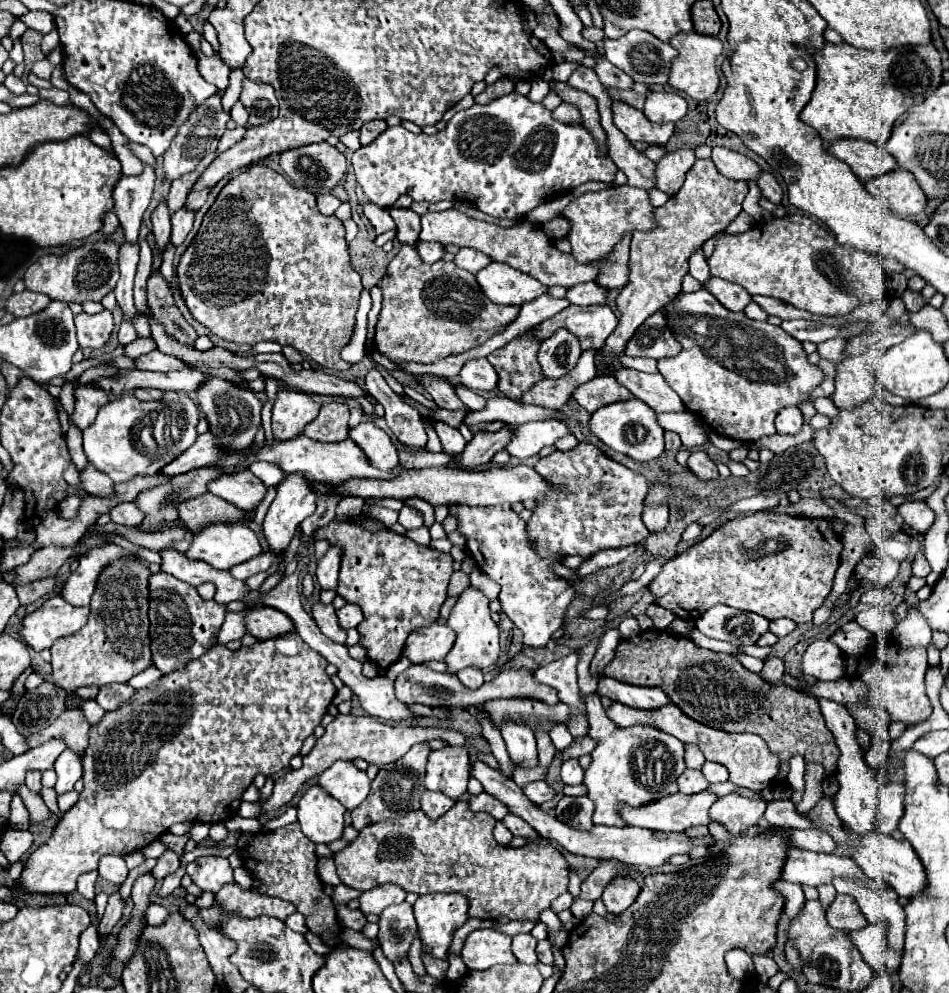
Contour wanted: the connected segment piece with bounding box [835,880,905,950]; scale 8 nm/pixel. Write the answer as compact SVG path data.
M835 880L835 890L839 894L851 896L869 924L877 924L881 918L889 920L889 946L895 950L903 950L903 932L905 932L905 916L903 906L897 902L897 892L875 892L871 888L863 888L859 884L851 884L851 880Z

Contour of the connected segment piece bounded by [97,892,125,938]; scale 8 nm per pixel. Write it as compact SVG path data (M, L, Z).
M115 892L115 894L111 894L111 896L109 896L107 910L105 910L105 914L103 914L103 918L101 918L99 926L97 926L97 930L99 930L99 936L101 936L101 938L105 938L107 934L111 934L113 926L121 920L121 916L123 916L123 906L125 906L125 904L121 902L119 892Z

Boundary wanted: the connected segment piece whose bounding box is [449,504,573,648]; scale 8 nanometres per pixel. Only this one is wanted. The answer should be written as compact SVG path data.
M509 504L499 506L455 506L449 508L457 514L457 530L467 536L467 550L491 580L501 586L499 602L503 612L523 632L525 648L543 648L551 640L553 632L563 624L563 614L573 600L573 588L567 580L553 574L551 564L559 564L561 558L543 560L529 546L525 520L511 510Z

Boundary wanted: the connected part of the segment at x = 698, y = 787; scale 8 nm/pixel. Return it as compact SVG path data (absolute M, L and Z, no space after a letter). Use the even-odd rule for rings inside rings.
M685 770L677 778L677 786L681 794L697 794L697 792L703 792L709 786L709 782L701 774L701 770Z

